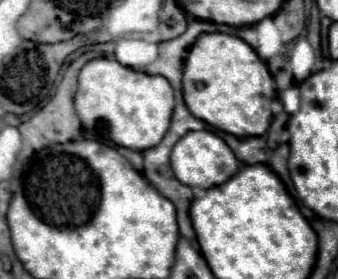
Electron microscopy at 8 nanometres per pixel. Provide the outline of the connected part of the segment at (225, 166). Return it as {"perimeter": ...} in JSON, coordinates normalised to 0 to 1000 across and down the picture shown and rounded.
{"perimeter":[[[595,466],[595,473],[553,473],[553,487],[541,487],[518,516],[506,552],[506,595],[530,652],[553,667],[624,674],[636,659],[660,659],[666,645],[678,645],[707,609],[707,573],[695,573],[695,552],[683,545],[683,530],[672,530],[660,495],[648,495],[618,466]]]}

